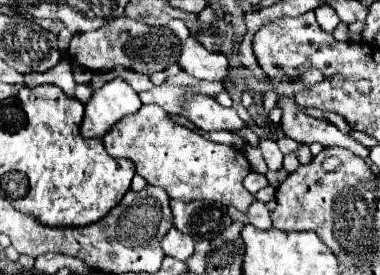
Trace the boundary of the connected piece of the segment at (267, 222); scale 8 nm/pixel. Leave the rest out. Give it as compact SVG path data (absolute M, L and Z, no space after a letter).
M253 201L253 205L249 207L247 213L241 213L233 207L229 207L229 217L233 221L241 221L241 223L251 223L257 229L269 229L271 227L271 213L267 209L265 203L261 201Z

